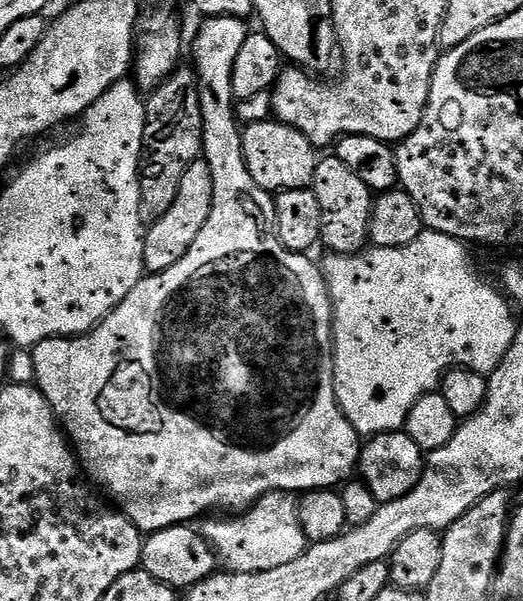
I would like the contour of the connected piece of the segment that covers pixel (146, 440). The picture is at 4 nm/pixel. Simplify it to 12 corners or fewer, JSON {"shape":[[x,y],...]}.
{"shape":[[195,37],[213,211],[96,329],[30,350],[147,535],[335,489],[327,279]]}

